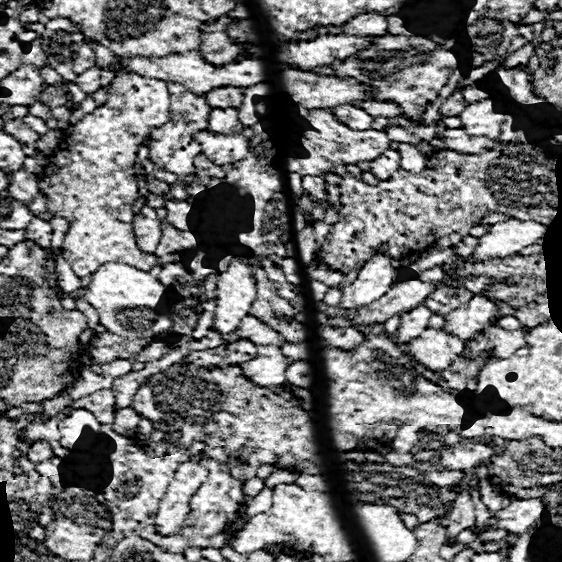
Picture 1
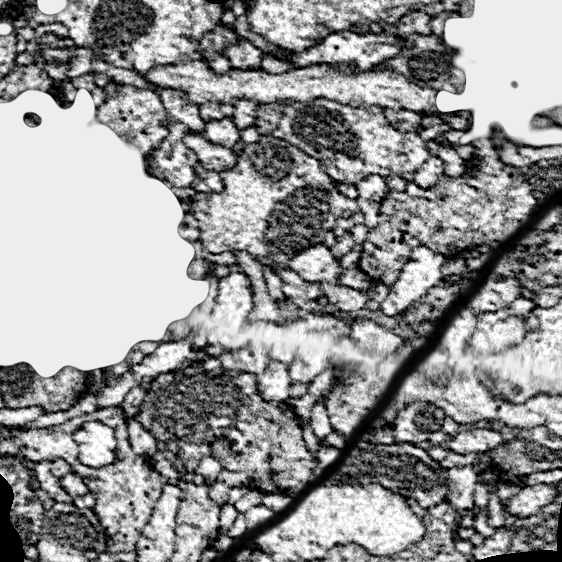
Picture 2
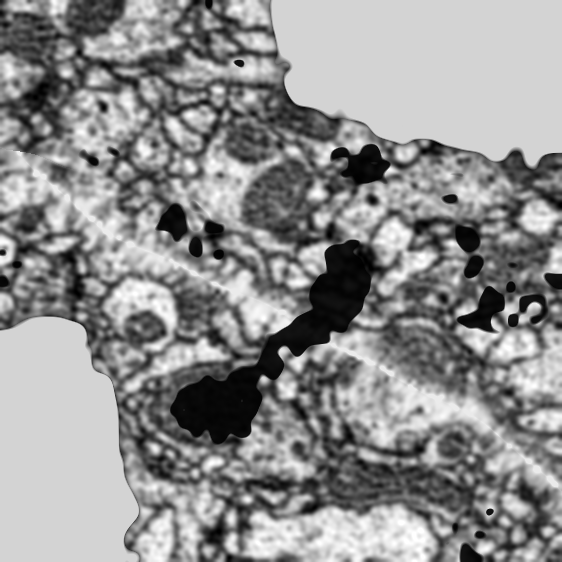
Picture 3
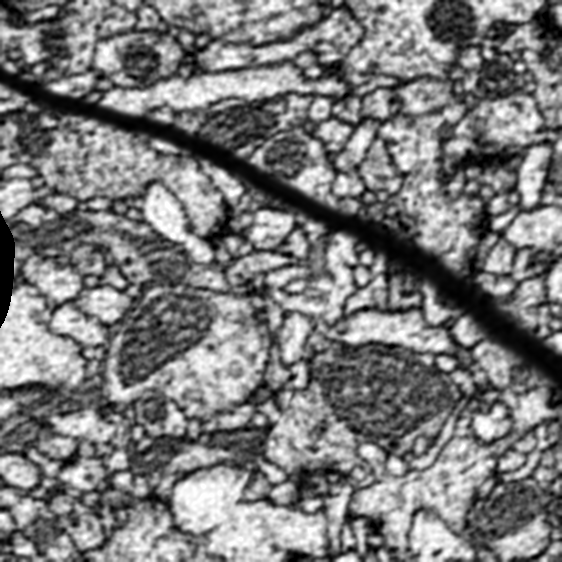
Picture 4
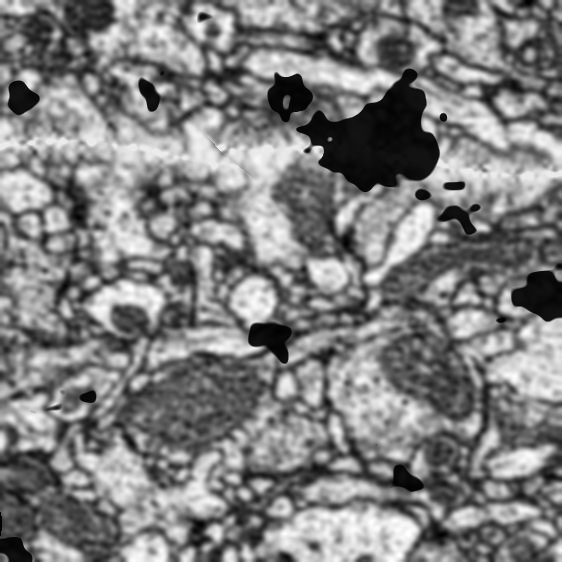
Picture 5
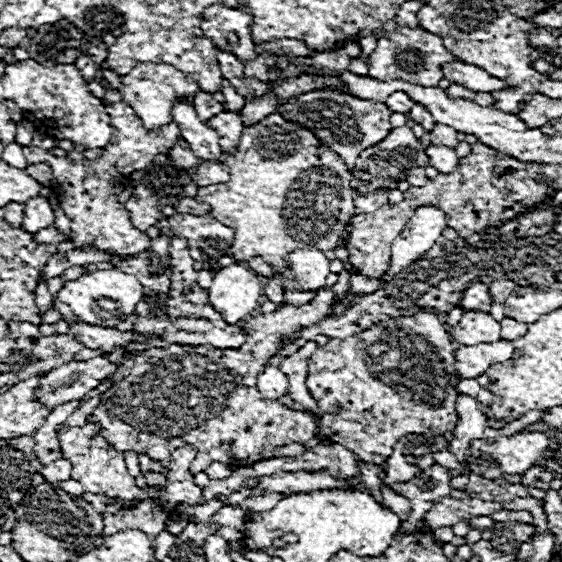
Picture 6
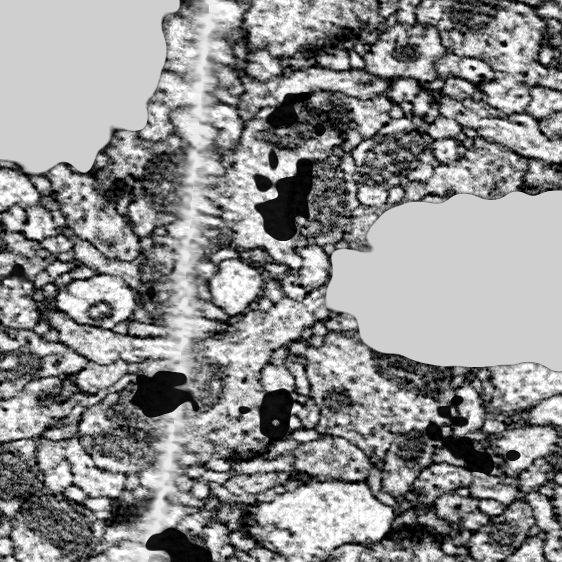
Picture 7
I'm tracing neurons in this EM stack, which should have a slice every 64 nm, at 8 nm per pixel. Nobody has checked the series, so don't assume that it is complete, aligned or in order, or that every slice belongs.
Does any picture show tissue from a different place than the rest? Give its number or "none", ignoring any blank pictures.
none

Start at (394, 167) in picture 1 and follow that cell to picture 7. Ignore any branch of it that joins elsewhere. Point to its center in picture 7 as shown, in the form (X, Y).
(445, 151)

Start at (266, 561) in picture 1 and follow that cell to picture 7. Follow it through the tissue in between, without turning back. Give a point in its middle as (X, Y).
(216, 535)

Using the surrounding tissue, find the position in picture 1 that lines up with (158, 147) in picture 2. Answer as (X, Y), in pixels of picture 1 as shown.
(160, 138)

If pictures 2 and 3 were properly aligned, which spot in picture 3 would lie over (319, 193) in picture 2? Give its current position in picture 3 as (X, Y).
(292, 174)

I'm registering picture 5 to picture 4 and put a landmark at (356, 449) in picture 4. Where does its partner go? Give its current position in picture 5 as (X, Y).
(223, 456)

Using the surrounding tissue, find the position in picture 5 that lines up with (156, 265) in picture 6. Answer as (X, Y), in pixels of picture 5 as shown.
(175, 273)

